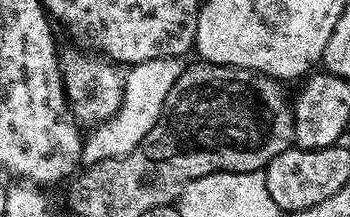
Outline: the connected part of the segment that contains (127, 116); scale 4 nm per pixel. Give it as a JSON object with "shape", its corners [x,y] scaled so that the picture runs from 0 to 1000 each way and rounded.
{"shape":[[[514,263],[443,272],[369,304],[354,346],[354,442],[343,493],[297,567],[271,571],[254,599],[263,604],[254,622],[249,608],[229,687],[231,756],[254,770],[294,733],[323,733],[357,714],[363,696],[380,696],[451,558],[457,507],[474,465],[474,429],[486,429],[497,373],[509,373],[529,304],[529,276]]]}

